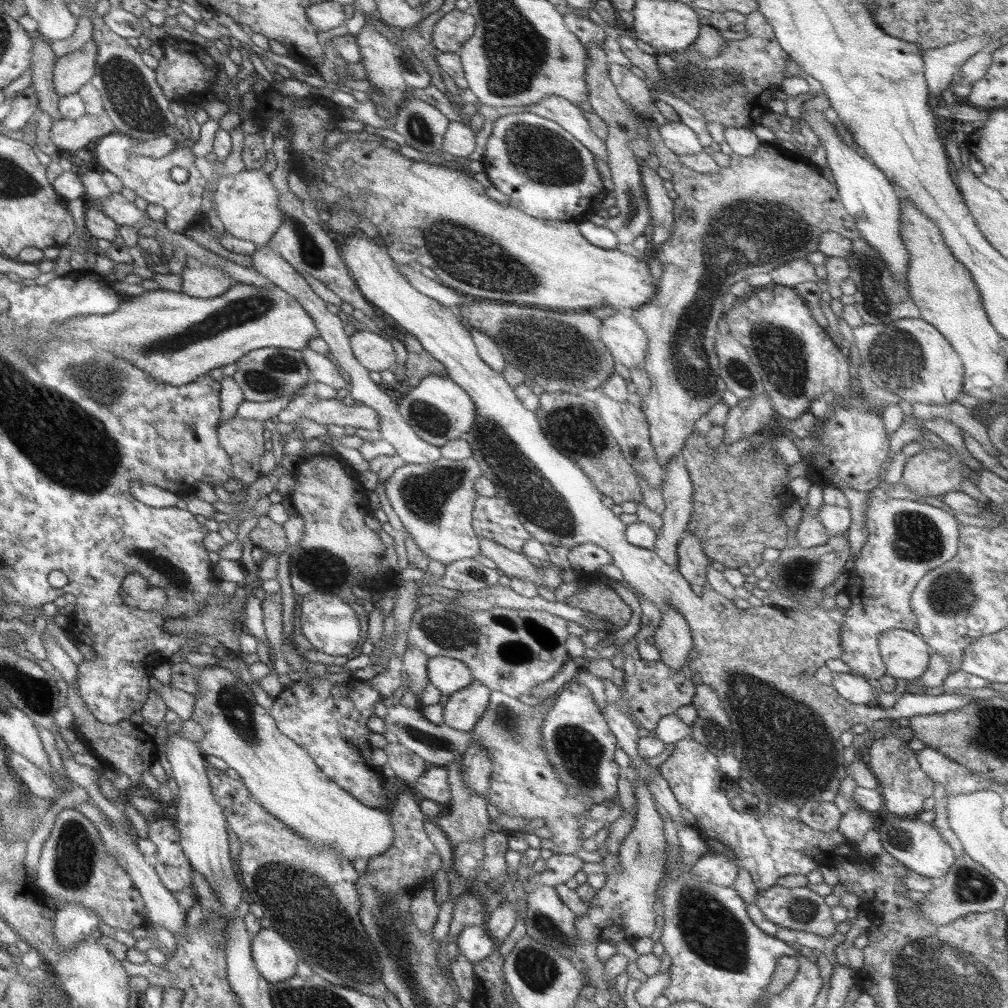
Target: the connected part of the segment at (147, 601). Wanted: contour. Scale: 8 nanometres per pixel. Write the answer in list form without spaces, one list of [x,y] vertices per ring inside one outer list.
[[[129,574],[121,582],[121,602],[125,606],[141,610],[141,612],[151,612],[157,614],[165,608],[165,596],[161,590],[149,586],[141,576]]]

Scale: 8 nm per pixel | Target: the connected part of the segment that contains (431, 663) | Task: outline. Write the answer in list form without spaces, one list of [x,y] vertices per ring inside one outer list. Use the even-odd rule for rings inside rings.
[[[433,656],[427,660],[427,680],[433,684],[441,696],[451,696],[471,684],[471,672],[467,666],[455,658]]]

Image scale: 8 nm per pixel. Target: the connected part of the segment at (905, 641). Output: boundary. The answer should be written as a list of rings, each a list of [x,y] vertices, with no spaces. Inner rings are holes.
[[[885,630],[879,636],[879,654],[885,664],[885,674],[895,680],[915,680],[929,664],[929,646],[907,630]]]

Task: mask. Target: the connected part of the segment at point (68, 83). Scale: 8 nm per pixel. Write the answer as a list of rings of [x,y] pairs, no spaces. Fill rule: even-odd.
[[[87,42],[81,50],[65,54],[53,62],[53,78],[51,86],[55,96],[61,100],[67,94],[77,94],[81,86],[89,84],[93,76],[97,50],[95,42]]]

